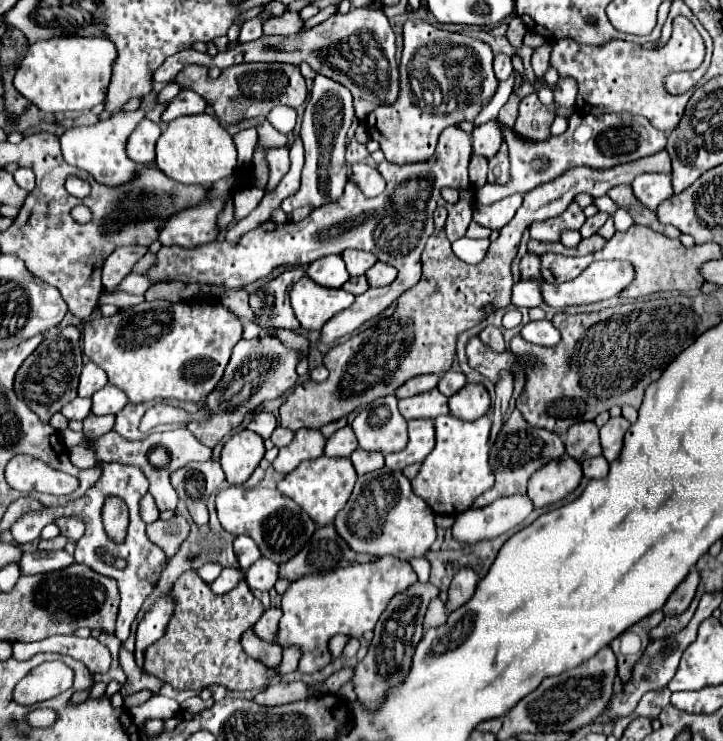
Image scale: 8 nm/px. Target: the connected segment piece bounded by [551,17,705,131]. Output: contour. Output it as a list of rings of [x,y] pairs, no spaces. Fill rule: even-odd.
[[[687,17],[673,19],[673,35],[663,49],[643,49],[635,43],[611,41],[611,45],[589,47],[577,41],[559,39],[553,45],[551,65],[557,67],[561,75],[573,77],[579,83],[579,93],[575,109],[579,113],[631,113],[643,115],[657,129],[671,131],[683,117],[683,109],[693,95],[693,91],[683,95],[669,95],[663,89],[663,77],[673,71],[693,71],[703,63],[705,45],[697,29]]]

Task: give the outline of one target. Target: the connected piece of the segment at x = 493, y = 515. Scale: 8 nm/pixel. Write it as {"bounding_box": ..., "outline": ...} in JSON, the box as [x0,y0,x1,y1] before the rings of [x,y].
{"bounding_box":[453,495,533,545],"outline":[[[527,495],[501,497],[499,501],[493,501],[483,509],[469,509],[465,513],[459,513],[455,517],[453,535],[455,539],[469,545],[483,539],[493,539],[521,525],[531,511],[533,503]]]}

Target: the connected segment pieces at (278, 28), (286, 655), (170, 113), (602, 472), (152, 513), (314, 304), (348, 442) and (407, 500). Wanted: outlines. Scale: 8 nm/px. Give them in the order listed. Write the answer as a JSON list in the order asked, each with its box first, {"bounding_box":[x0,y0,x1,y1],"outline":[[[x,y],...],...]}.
[{"bounding_box":[263,11,305,35],"outline":[[[285,11],[279,19],[267,21],[263,25],[263,31],[267,35],[283,35],[283,33],[297,33],[301,31],[305,21],[299,17],[299,11]]]},{"bounding_box":[277,647,301,677],"outline":[[[287,647],[287,649],[283,649],[283,665],[277,667],[279,677],[283,677],[285,673],[297,669],[297,665],[299,665],[299,657],[301,657],[299,653],[301,653],[301,651],[299,651],[297,647]]]},{"bounding_box":[161,91,207,123],"outline":[[[179,91],[179,95],[167,105],[167,109],[161,115],[161,123],[169,123],[181,115],[197,115],[203,113],[207,107],[205,99],[199,97],[195,91]]]},{"bounding_box":[581,457,609,479],"outline":[[[591,457],[581,465],[583,465],[583,475],[589,479],[603,479],[609,471],[609,463],[605,461],[605,457]]]},{"bounding_box":[141,493,159,523],"outline":[[[149,493],[141,501],[141,519],[145,523],[153,523],[153,521],[159,519],[159,509],[157,509],[157,505],[155,505],[155,501],[153,501],[153,497]]]},{"bounding_box":[291,275,353,331],"outline":[[[303,275],[291,289],[291,307],[303,329],[319,331],[339,311],[351,307],[353,295],[343,289],[327,289]]]},{"bounding_box":[325,425,357,457],"outline":[[[347,425],[339,431],[335,431],[325,445],[325,455],[327,457],[349,457],[355,449],[357,449],[357,437],[353,433],[353,429]]]},{"bounding_box":[335,467,435,559],"outline":[[[383,467],[379,471],[365,473],[357,479],[357,485],[347,505],[335,517],[337,533],[357,553],[371,553],[377,557],[393,555],[397,559],[423,557],[435,541],[435,513],[431,507],[413,493],[409,479],[401,471]]]}]

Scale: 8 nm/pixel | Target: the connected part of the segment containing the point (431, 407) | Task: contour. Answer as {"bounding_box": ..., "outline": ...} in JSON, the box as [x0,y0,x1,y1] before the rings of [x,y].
{"bounding_box":[399,389,449,421],"outline":[[[433,389],[433,391],[421,393],[409,399],[401,399],[399,411],[407,421],[409,419],[435,419],[439,415],[447,415],[449,407],[447,407],[447,397],[443,397],[437,389]]]}

